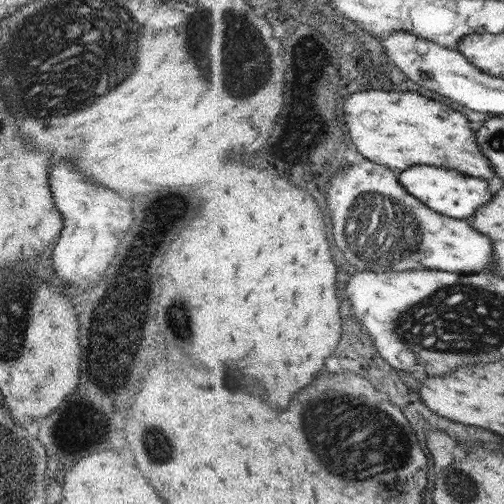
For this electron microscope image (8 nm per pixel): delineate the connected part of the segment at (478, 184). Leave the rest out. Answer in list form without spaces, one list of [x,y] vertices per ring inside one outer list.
[[[416,165],[401,172],[399,178],[400,182],[408,188],[408,192],[412,192],[413,196],[428,204],[432,210],[444,212],[446,216],[454,216],[454,218],[470,218],[492,196],[486,180],[472,178],[460,170],[442,168],[442,166]]]

